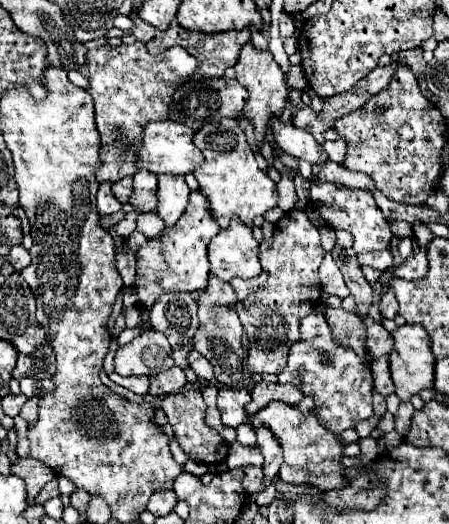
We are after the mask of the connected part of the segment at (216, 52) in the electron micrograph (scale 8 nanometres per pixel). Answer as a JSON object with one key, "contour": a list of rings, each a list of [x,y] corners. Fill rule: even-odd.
{"contour":[[[173,21],[173,25],[167,31],[159,31],[155,35],[155,39],[147,43],[147,49],[151,55],[159,55],[173,45],[183,47],[189,55],[193,55],[197,59],[197,71],[195,71],[193,79],[201,79],[201,77],[221,77],[227,67],[233,67],[237,63],[241,47],[249,41],[251,41],[249,31],[245,31],[245,33],[215,33],[213,37],[209,37],[205,33],[189,33],[187,29],[181,29],[181,25],[177,25],[177,21]]]}

